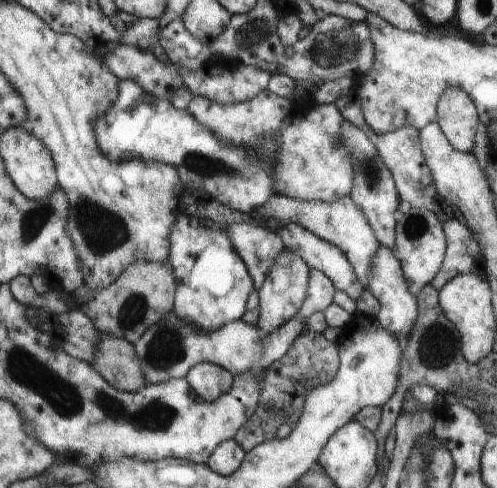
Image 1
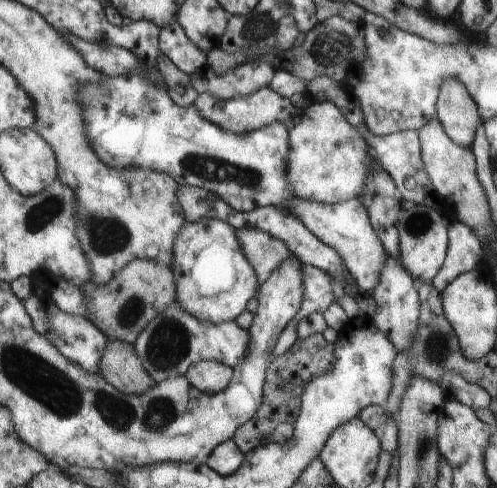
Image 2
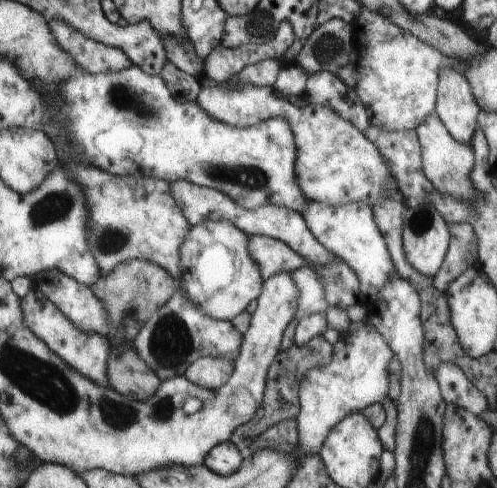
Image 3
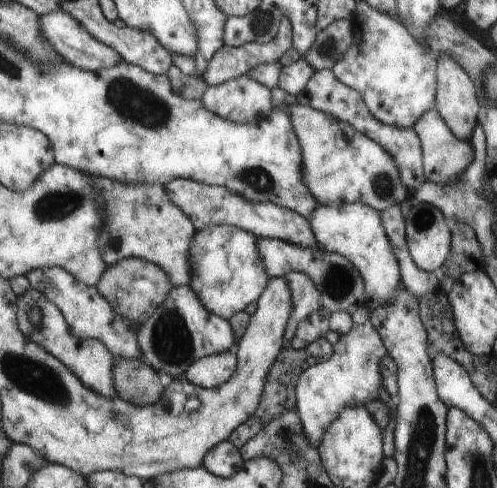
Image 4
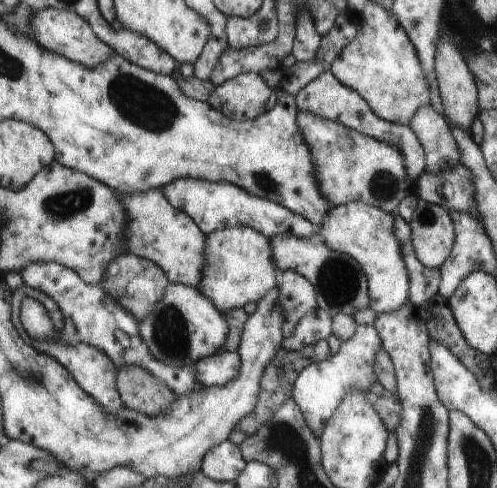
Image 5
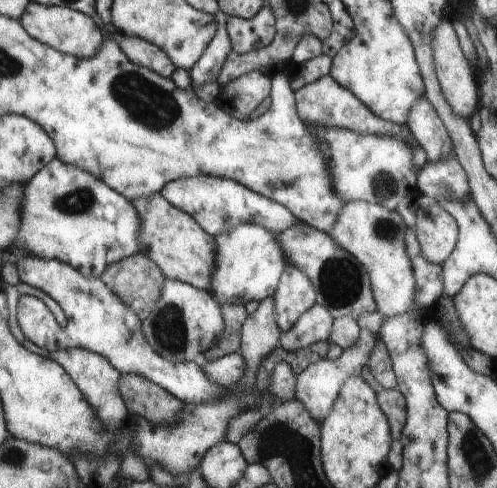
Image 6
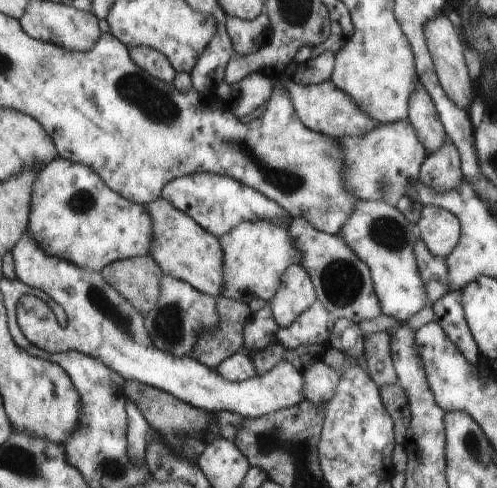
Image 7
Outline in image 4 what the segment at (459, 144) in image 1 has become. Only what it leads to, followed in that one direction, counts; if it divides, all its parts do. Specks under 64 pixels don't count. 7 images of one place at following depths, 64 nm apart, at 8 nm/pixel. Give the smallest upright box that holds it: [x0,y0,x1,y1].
[435,54,481,142]

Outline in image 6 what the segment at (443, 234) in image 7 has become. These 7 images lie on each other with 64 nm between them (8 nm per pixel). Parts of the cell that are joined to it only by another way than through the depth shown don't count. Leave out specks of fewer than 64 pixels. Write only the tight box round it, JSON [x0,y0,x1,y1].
[413,202,459,264]

